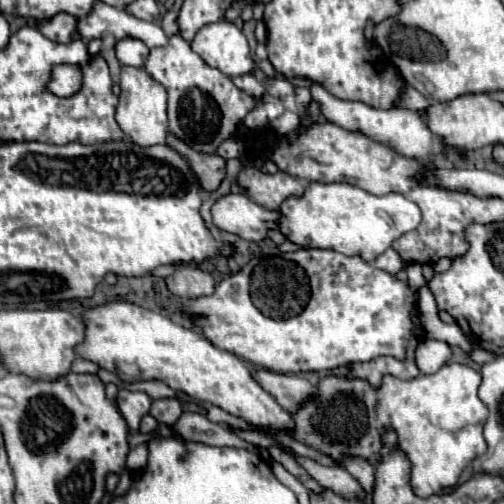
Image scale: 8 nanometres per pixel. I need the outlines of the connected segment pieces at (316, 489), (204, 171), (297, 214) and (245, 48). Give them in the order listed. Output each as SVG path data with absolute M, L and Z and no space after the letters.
M269 447L269 453L271 453L271 457L275 459L275 461L279 461L291 475L295 475L311 493L315 493L315 495L321 495L321 493L325 493L325 489L301 467L301 465L297 465L291 457L287 457L283 451L279 451L277 447Z
M173 135L167 137L167 145L175 147L191 163L191 167L195 167L195 173L199 175L199 181L205 191L215 191L221 185L221 181L225 179L227 167L225 167L223 157L199 155L197 151L191 151L191 147L183 147L183 143L179 143L179 139L175 139Z
M311 181L301 197L287 197L281 203L281 211L287 215L287 219L283 219L283 227L279 229L289 241L303 247L333 249L343 255L359 255L367 263L375 263L375 259L387 247L391 247L393 241L413 231L421 223L419 207L403 195L387 193L377 197L349 183Z
M217 21L195 35L191 49L209 65L227 77L247 75L255 69L255 61L245 35L229 21Z

